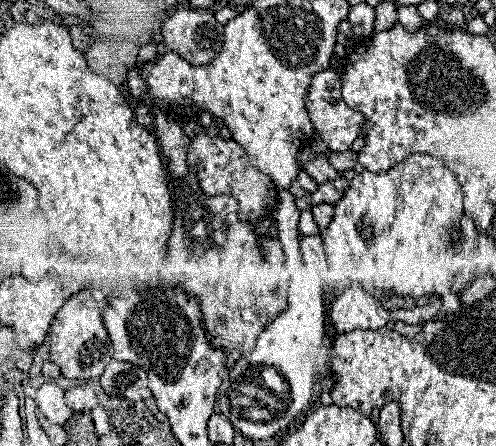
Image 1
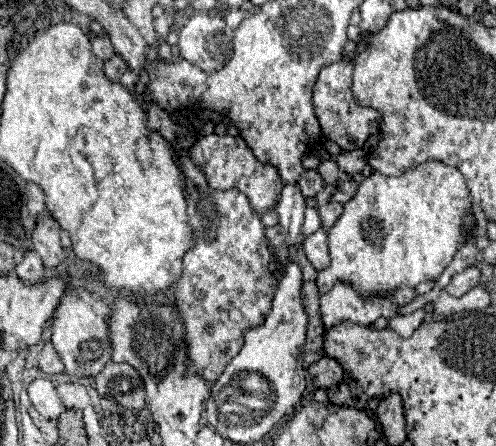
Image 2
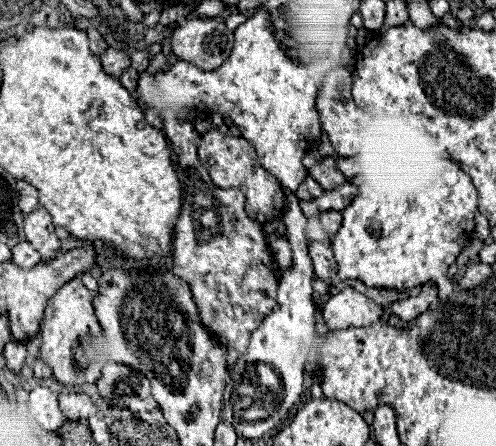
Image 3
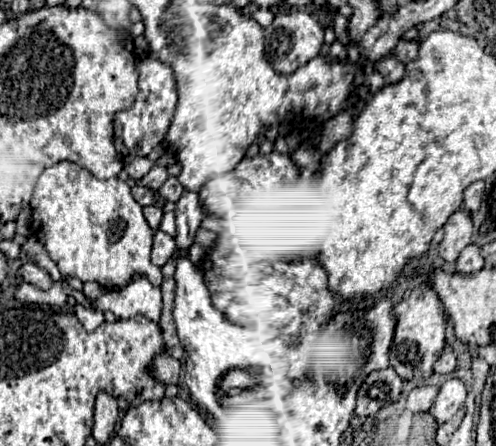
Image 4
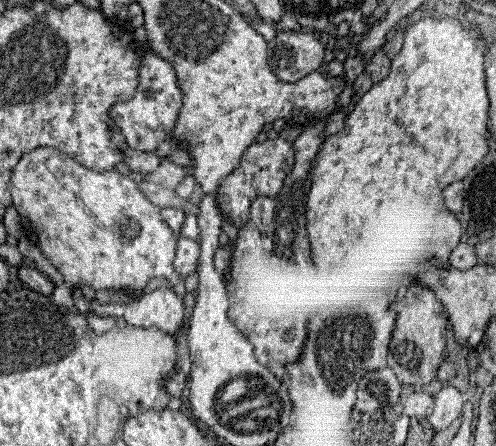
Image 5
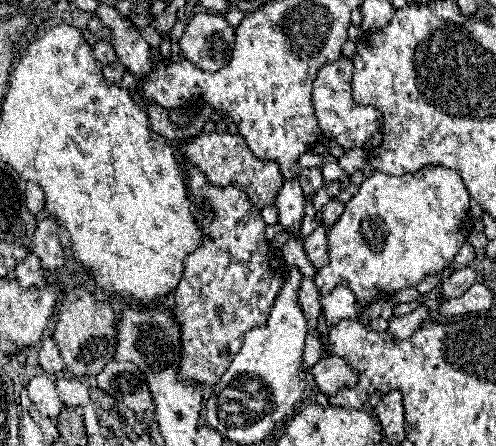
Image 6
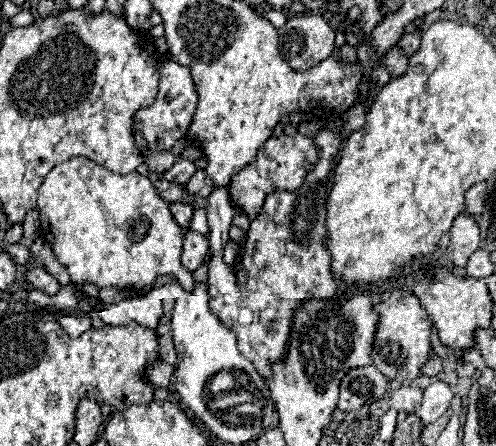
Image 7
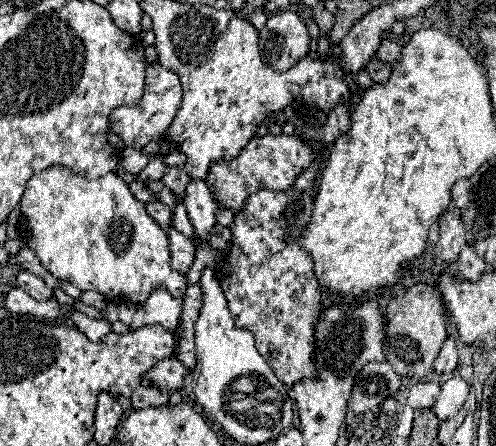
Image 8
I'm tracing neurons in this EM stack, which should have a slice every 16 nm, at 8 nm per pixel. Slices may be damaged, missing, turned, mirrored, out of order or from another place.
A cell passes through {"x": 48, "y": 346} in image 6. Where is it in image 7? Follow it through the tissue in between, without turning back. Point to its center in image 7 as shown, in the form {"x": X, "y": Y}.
{"x": 432, "y": 367}

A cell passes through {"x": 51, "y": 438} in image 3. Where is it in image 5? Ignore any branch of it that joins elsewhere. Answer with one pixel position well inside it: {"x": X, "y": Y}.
{"x": 441, "y": 439}

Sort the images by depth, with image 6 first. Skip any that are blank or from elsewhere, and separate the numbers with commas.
6, 8, 2, 4, 7, 5, 1, 3

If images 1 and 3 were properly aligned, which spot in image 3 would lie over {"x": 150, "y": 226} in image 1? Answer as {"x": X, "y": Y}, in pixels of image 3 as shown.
{"x": 159, "y": 211}

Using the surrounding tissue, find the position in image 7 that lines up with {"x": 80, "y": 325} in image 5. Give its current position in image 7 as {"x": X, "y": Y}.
{"x": 52, "y": 328}

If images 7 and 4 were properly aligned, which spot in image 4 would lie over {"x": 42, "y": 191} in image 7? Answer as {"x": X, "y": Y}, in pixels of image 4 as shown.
{"x": 33, "y": 192}

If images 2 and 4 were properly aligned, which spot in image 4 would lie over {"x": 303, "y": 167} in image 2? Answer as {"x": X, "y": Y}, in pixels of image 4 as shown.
{"x": 180, "y": 173}

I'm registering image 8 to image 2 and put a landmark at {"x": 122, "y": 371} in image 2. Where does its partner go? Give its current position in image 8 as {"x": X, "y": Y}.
{"x": 375, "y": 372}

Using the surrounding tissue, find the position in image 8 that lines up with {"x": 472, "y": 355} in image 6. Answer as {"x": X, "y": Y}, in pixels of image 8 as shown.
{"x": 26, "y": 357}

